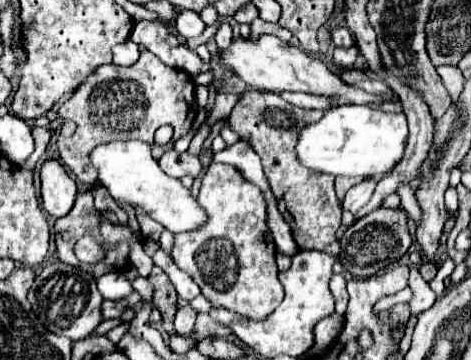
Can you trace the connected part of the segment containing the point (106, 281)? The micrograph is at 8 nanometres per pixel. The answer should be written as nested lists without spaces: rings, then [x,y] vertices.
[[[109,272],[101,278],[97,278],[97,288],[105,300],[119,300],[133,292],[129,280],[119,272]]]

